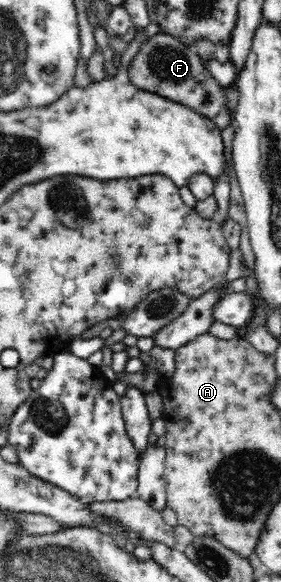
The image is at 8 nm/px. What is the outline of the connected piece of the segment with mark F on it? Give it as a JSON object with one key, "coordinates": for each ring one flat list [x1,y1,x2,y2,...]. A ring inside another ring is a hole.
{"coordinates":[[169,34,147,38,130,64,129,78,137,88,179,103,205,119,213,120,224,109,222,87,206,69,197,51]]}

